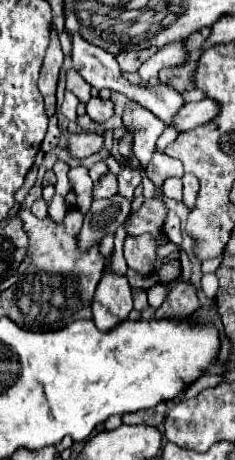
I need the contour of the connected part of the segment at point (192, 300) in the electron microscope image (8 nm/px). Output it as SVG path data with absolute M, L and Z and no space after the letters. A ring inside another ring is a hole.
M175 282L165 302L157 308L157 318L189 318L199 308L197 290L191 282Z

